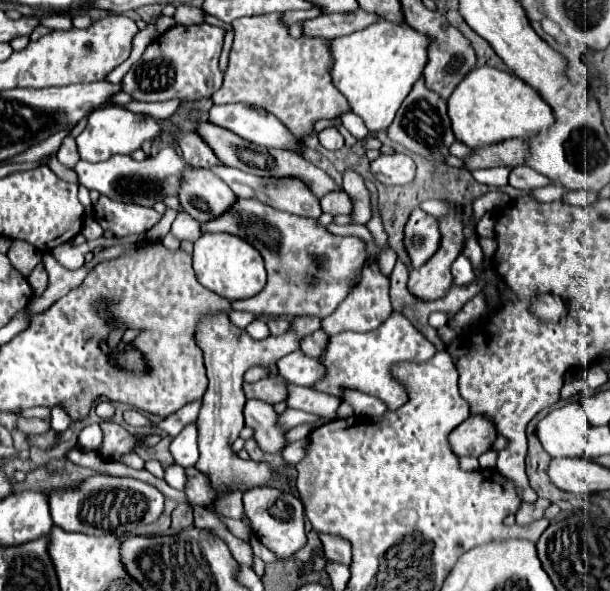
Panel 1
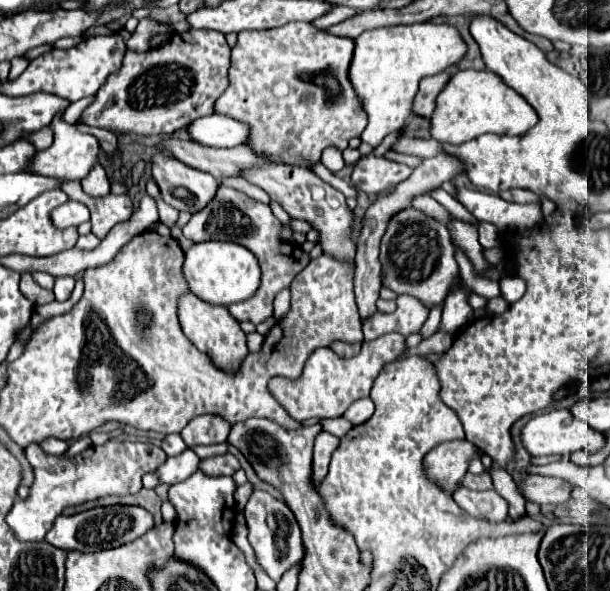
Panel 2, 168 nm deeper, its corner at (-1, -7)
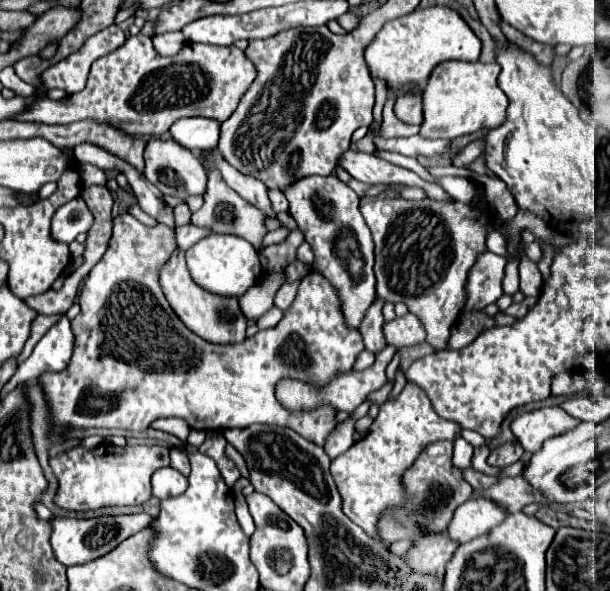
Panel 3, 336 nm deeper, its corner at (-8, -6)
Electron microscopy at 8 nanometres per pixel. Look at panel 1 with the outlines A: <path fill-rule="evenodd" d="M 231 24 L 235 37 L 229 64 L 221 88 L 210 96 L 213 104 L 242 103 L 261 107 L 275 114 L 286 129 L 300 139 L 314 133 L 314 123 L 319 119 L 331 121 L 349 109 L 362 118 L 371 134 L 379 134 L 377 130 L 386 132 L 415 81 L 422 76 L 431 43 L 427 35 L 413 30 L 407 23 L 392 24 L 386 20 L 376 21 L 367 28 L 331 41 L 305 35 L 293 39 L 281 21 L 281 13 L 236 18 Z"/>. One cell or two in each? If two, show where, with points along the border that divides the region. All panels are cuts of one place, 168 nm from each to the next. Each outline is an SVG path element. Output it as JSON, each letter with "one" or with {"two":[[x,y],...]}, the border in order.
{"A":{"two":[[330,41],[328,45],[331,58],[329,77],[350,108]]}}

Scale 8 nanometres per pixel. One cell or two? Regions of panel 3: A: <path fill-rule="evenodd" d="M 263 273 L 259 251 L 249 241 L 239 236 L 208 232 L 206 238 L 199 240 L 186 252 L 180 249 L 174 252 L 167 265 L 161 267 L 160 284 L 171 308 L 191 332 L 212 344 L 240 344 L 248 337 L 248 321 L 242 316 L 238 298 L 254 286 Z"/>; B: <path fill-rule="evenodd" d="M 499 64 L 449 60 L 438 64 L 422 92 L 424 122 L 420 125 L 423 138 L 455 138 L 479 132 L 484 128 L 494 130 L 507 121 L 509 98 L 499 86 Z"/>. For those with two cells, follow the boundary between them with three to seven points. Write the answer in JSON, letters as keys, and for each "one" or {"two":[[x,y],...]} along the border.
{"A":{"two":[[185,252],[183,255],[188,274],[196,283],[210,293],[237,298]]},"B":"one"}

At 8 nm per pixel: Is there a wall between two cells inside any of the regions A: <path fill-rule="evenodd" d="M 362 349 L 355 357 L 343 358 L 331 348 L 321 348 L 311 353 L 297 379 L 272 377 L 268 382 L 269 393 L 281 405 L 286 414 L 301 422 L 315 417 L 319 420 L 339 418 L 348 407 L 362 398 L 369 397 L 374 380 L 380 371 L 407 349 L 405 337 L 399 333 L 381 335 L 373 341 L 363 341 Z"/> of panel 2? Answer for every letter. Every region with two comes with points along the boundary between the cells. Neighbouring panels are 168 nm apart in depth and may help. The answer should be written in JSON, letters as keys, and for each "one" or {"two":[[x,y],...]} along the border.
{"A":"one"}

